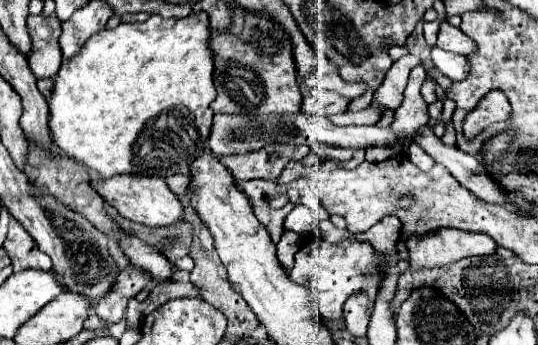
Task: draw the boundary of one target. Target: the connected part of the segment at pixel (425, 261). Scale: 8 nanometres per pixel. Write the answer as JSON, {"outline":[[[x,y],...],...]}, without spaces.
{"outline":[[[434,230],[432,234],[410,236],[406,240],[412,268],[436,268],[470,256],[486,256],[496,252],[496,242],[488,234],[464,230]]]}

